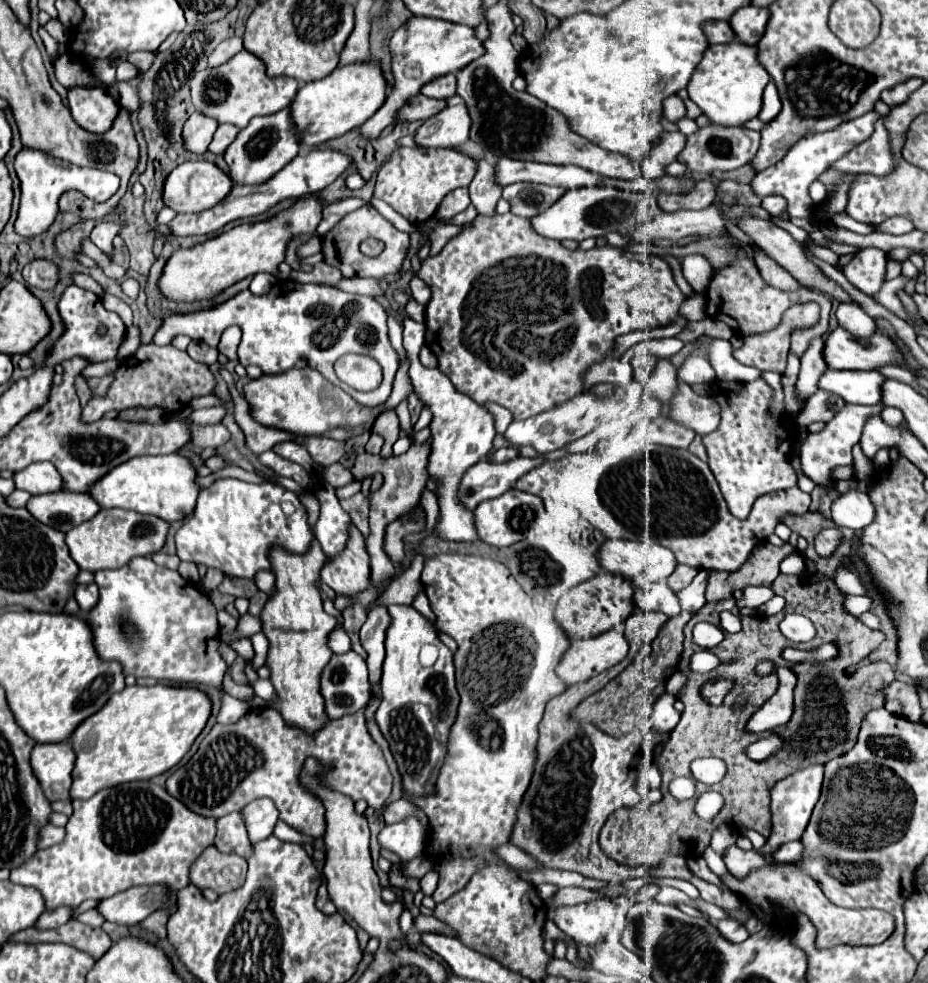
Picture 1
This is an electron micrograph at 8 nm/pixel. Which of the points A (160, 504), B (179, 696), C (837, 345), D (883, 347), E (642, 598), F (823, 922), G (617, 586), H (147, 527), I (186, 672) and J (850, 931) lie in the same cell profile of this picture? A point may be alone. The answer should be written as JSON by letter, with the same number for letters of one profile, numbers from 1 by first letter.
{"A":1,"B":2,"C":3,"D":3,"E":4,"F":5,"G":6,"H":7,"I":8,"J":5}

